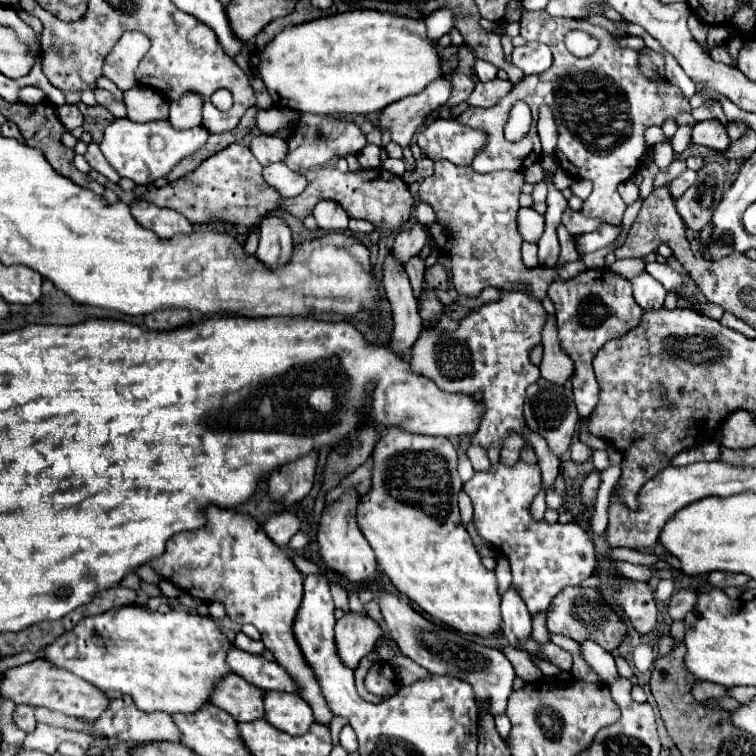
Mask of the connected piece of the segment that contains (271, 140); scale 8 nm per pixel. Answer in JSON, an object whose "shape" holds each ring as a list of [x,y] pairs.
{"shape":[[[255,132],[249,148],[263,166],[267,166],[271,162],[279,162],[285,158],[285,140],[279,136],[273,136],[273,134]]]}

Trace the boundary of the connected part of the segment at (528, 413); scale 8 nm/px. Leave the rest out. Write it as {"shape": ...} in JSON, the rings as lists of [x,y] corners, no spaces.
{"shape":[[[543,378],[537,380],[535,384],[531,384],[527,388],[527,398],[525,398],[525,420],[533,432],[541,434],[547,440],[551,452],[557,458],[561,458],[571,446],[573,434],[577,428],[577,420],[579,420],[579,414],[577,414],[575,402],[573,402],[573,392],[569,390],[569,386],[557,386]]]}

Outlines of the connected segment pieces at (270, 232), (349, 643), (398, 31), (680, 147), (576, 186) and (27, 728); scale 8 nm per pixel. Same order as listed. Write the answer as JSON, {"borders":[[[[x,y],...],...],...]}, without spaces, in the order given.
{"borders":[[[[269,214],[261,220],[261,240],[257,248],[257,258],[267,266],[279,266],[289,260],[289,250],[293,248],[293,236],[289,224],[277,216]]],[[[355,612],[345,614],[335,622],[335,646],[341,662],[355,670],[359,660],[375,650],[375,642],[381,638],[381,628],[369,616]]],[[[351,10],[351,12],[343,12],[343,14],[323,16],[323,18],[317,18],[317,20],[305,22],[305,24],[287,26],[283,32],[279,32],[261,50],[257,72],[259,72],[261,80],[265,82],[269,94],[273,98],[273,106],[277,106],[277,108],[291,108],[291,110],[297,110],[297,112],[311,112],[311,114],[371,114],[371,112],[383,110],[391,102],[397,102],[405,96],[421,92],[435,76],[441,74],[441,58],[433,50],[433,40],[427,38],[423,20],[409,20],[409,18],[401,18],[401,16],[393,16],[389,12],[377,12],[377,10]]],[[[681,124],[679,126],[679,130],[673,136],[673,148],[675,148],[675,152],[683,152],[689,146],[689,142],[691,142],[691,130],[693,128],[689,124]]],[[[573,180],[571,192],[577,194],[581,200],[585,200],[591,194],[591,182],[589,180]]],[[[25,704],[17,706],[15,712],[13,712],[13,720],[15,720],[17,728],[23,730],[25,734],[31,734],[33,728],[35,728],[35,716],[33,716],[33,712],[35,712],[35,708],[33,706],[25,706]]]]}

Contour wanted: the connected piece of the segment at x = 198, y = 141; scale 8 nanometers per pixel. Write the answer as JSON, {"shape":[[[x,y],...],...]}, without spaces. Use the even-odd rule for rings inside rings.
{"shape":[[[117,118],[113,124],[105,128],[105,136],[101,140],[101,152],[109,160],[109,164],[119,172],[119,176],[131,178],[135,184],[153,184],[157,178],[167,176],[183,158],[199,152],[207,144],[209,132],[203,126],[177,130],[169,120],[155,122],[133,122],[129,118]]]}

